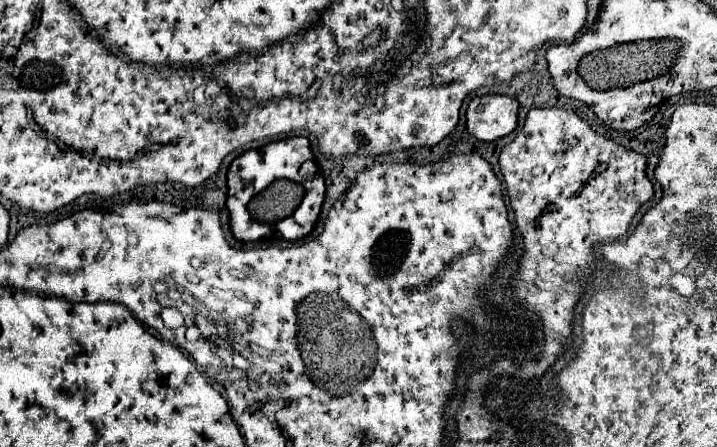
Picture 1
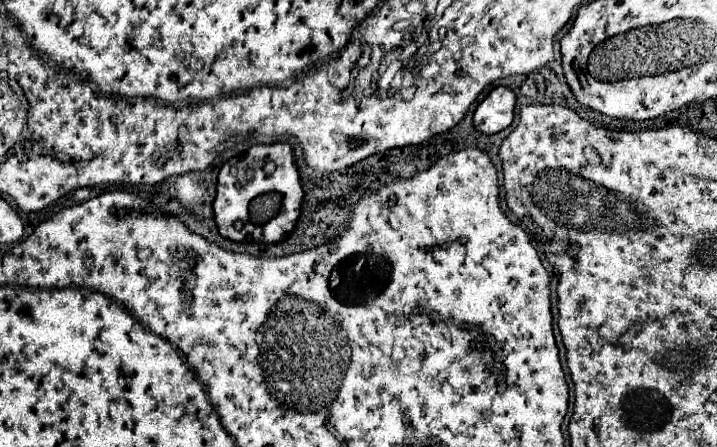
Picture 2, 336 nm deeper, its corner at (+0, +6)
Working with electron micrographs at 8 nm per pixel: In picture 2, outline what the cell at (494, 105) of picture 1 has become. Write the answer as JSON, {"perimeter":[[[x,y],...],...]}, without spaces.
{"perimeter":[[[494,88],[474,112],[474,128],[482,134],[496,134],[512,124],[514,118],[514,92],[510,88]]]}

